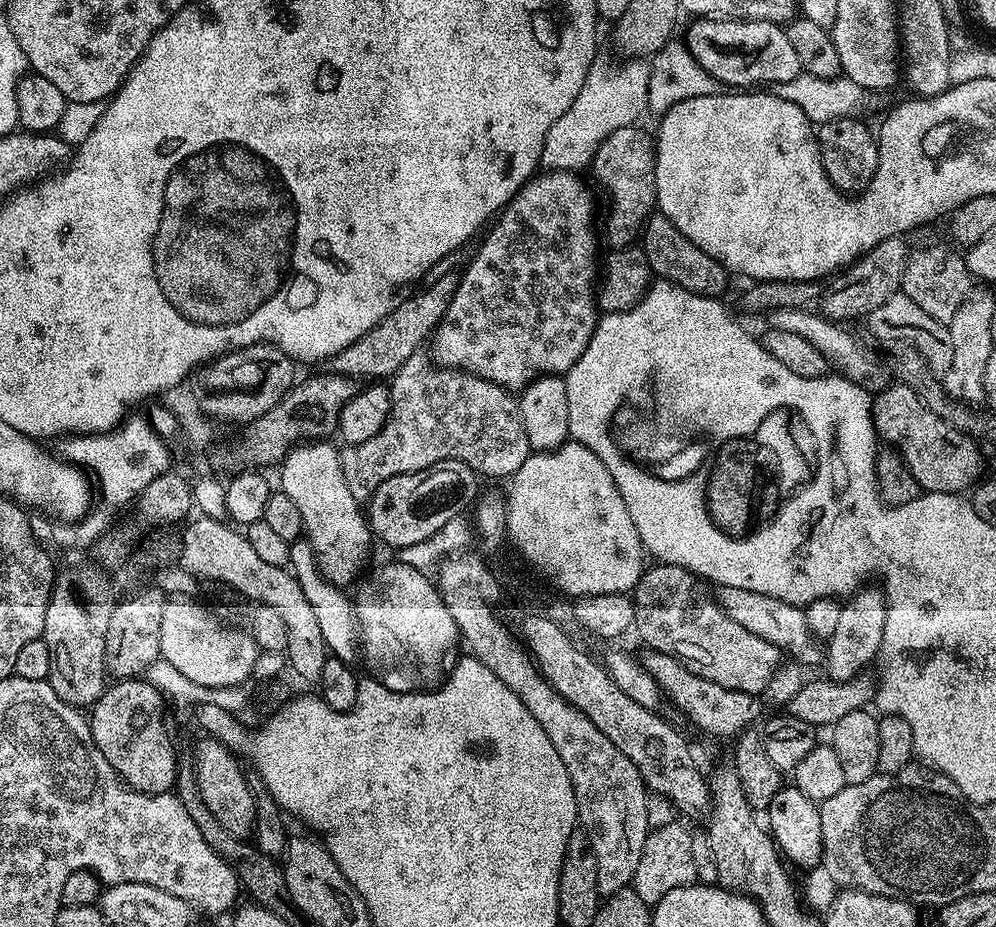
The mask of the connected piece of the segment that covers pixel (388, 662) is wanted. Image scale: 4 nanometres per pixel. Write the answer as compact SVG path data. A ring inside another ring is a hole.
M394 562L394 564L384 564L368 581L365 579L359 585L360 593L355 593L354 603L356 605L356 619L360 626L360 638L358 641L358 652L362 657L364 656L364 664L369 668L371 675L378 683L384 684L390 690L395 692L423 692L425 690L432 690L437 687L445 679L446 664L444 668L444 655L451 650L455 644L458 644L458 633L456 630L456 623L450 614L450 610L446 606L446 602L440 596L440 589L435 583L432 584L427 580L429 578L423 571L411 568L410 565L401 562Z

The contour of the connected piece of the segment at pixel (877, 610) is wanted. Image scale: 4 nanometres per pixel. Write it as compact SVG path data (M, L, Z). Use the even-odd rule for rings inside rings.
M861 587L841 603L842 614L832 637L826 641L829 680L849 680L861 675L868 663L875 661L882 646L882 630L886 630L888 597L879 587Z

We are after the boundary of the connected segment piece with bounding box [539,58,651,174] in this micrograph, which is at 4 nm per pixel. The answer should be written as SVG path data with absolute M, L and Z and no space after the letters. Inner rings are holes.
M604 58L593 62L582 90L578 90L578 98L574 98L570 110L550 126L550 134L546 134L540 155L541 169L548 168L544 170L552 174L587 169L598 146L602 146L614 130L633 127L639 121L636 119L646 112L651 67L640 58L628 58L623 62L625 64L611 64Z

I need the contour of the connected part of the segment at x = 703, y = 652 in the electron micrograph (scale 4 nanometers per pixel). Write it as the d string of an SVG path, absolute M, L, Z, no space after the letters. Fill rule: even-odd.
M656 562L645 567L634 589L635 631L640 632L651 651L672 656L694 674L718 686L763 693L771 675L782 663L781 649L734 622L709 593L708 596L704 593L703 587L700 577L682 566Z

